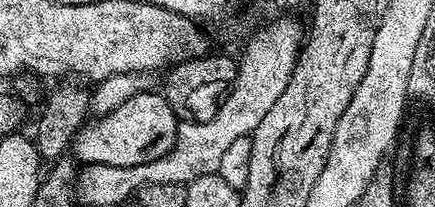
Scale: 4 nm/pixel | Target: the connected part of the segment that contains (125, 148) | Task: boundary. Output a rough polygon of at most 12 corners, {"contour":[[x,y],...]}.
{"contour":[[160,91],[137,92],[73,137],[82,165],[155,162],[177,141]]}

